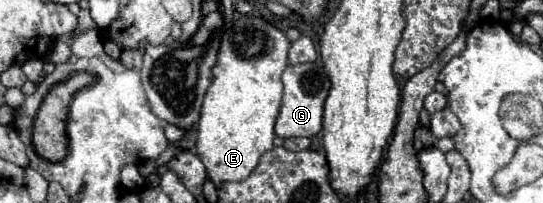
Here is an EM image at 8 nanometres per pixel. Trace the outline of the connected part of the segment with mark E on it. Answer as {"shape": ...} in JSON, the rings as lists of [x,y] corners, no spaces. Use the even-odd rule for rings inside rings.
{"shape":[[[241,16],[239,20],[233,22],[229,30],[225,30],[217,54],[217,64],[211,70],[213,80],[211,86],[207,88],[201,106],[201,118],[197,122],[197,146],[195,146],[195,154],[203,160],[207,176],[217,186],[229,180],[245,180],[255,170],[259,156],[273,148],[273,138],[275,138],[273,126],[281,108],[281,94],[283,94],[281,74],[287,66],[289,46],[291,42],[287,40],[287,36],[259,16]]]}

